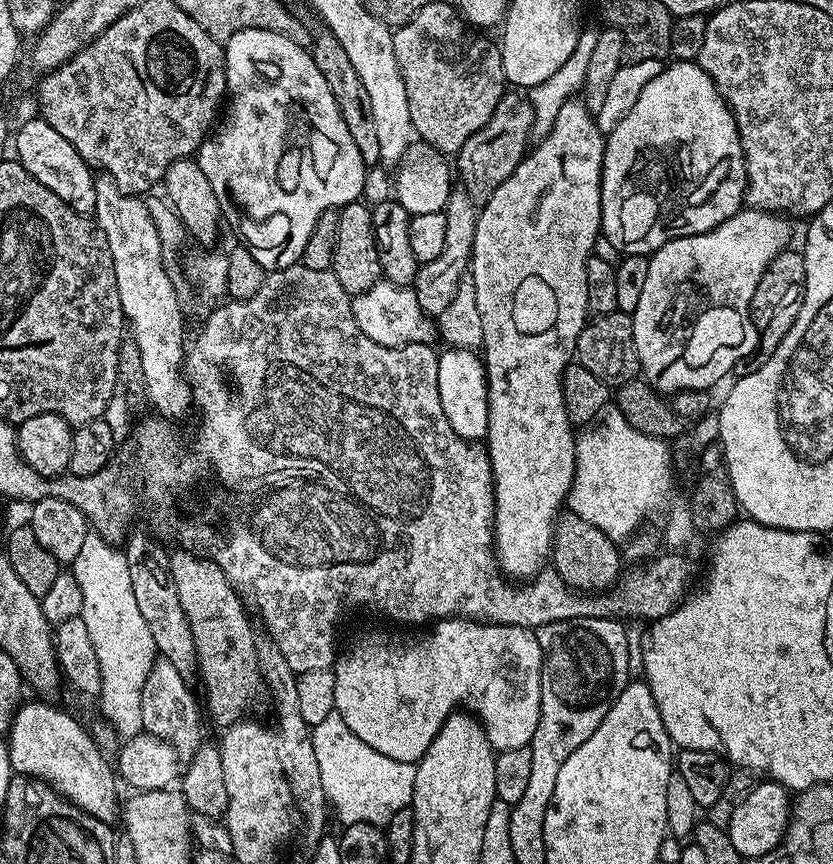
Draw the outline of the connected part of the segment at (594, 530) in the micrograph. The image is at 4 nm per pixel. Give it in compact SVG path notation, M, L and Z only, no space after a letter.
M571 510L561 511L552 538L552 552L554 564L556 560L555 571L563 578L565 584L584 594L600 594L611 589L622 576L620 552L616 548L619 548L617 541L602 534L598 526L590 526L586 518Z

